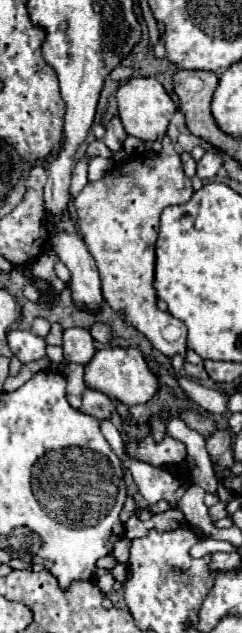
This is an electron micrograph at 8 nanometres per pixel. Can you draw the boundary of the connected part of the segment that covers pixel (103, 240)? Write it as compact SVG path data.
M165 136L161 140L161 144L163 144L163 148L159 154L155 154L151 158L147 158L147 156L131 158L131 160L115 166L101 180L87 182L85 188L79 192L79 196L73 200L73 206L77 212L77 222L79 222L81 234L85 238L85 244L95 258L95 264L97 264L97 270L101 276L101 290L103 290L105 302L113 310L123 312L127 322L133 328L137 328L137 332L147 336L147 340L153 344L155 350L159 350L167 358L173 358L175 354L183 356L187 352L187 344L185 344L187 328L181 320L175 320L169 312L159 310L155 304L155 300L157 300L155 288L153 288L155 240L159 236L159 216L161 216L163 208L173 206L173 204L185 204L191 198L193 188L191 188L191 180L183 174L179 154L175 152L169 136Z

